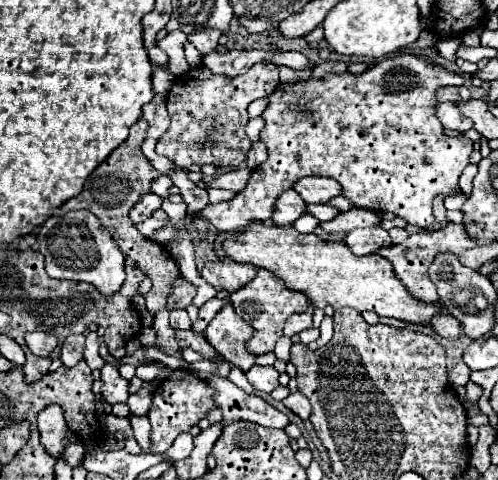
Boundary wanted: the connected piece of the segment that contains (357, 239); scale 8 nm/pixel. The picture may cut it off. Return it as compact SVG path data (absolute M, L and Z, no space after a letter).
M357 228L357 230L351 230L347 234L347 240L345 244L351 248L353 254L357 256L365 256L365 254L373 254L377 252L379 248L387 246L391 242L387 230L383 228Z

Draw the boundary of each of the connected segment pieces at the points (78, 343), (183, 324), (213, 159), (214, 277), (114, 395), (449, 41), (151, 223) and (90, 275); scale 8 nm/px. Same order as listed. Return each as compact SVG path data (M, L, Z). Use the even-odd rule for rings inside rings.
M71 334L69 338L65 338L61 348L61 362L65 366L73 366L83 358L83 342L85 342L83 334Z
M185 310L171 312L171 328L173 330L189 330L191 328L191 320L189 320Z
M255 64L249 72L243 76L235 76L233 80L223 78L223 76L213 76L205 66L203 68L193 68L179 76L167 96L167 112L171 118L169 130L163 134L163 138L157 142L157 154L167 156L169 160L175 162L179 168L189 168L191 164L213 164L213 166L223 166L223 168L237 168L245 162L247 152L251 148L251 140L245 134L245 124L249 122L247 106L257 100L257 98L267 98L279 84L279 70L273 64Z
M229 258L207 262L205 268L201 270L201 276L211 286L215 286L215 290L227 290L229 294L243 288L247 282L251 282L255 274L257 268L253 268L251 264L237 264Z
M105 364L103 370L101 370L101 380L103 380L101 396L103 396L103 400L107 404L113 406L117 402L127 402L127 398L129 398L129 392L127 392L129 382L119 376L117 368L113 368L111 364Z
M439 38L436 42L440 54L447 60L453 62L457 59L456 52L460 44L460 38Z
M153 217L147 219L145 222L136 225L137 229L146 238L152 238L155 231L164 228L167 225L167 220L157 220Z
M67 212L63 216L51 216L39 228L37 240L39 252L45 256L45 270L53 278L87 282L103 296L115 294L125 282L125 256L117 248L111 234L91 212Z

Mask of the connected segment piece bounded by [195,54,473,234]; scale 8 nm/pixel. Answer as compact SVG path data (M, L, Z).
M403 54L403 56L393 56L393 58L387 58L375 66L371 66L369 70L365 70L361 76L355 76L355 74L327 74L323 80L307 80L307 82L299 82L299 84L279 84L279 88L269 96L269 106L267 110L263 112L263 118L265 118L265 128L261 130L261 142L267 144L267 150L269 150L269 158L267 162L263 162L261 166L257 166L253 172L251 172L251 178L245 186L243 192L239 192L233 200L229 202L219 202L219 204L207 204L201 212L197 212L195 216L197 218L205 218L207 222L211 222L217 230L221 232L229 232L229 234L239 234L247 228L249 222L257 220L257 222L263 222L263 220L271 220L273 216L273 210L275 210L275 202L277 198L285 192L285 190L291 190L293 184L303 178L303 176L327 176L327 178L333 178L337 180L341 186L343 186L343 196L349 198L357 208L367 208L367 210L375 210L375 212L393 212L395 216L401 216L405 218L409 224L413 226L419 226L419 228L429 228L431 222L433 222L433 210L431 210L431 204L433 204L433 198L437 194L443 194L443 196L453 196L453 194L459 194L459 176L463 172L463 168L469 164L469 154L473 152L473 142L469 138L449 138L443 134L443 126L439 122L439 118L435 116L435 106L437 106L437 100L435 100L435 92L443 86L463 86L465 84L465 76L461 74L453 74L453 72L447 72L445 68L441 66L435 66L431 64L429 60L425 58L419 58L419 56L413 56L413 54Z

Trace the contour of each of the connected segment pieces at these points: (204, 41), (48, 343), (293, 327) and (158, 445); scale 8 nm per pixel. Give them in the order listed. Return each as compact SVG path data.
M201 28L201 30L195 30L187 36L187 40L201 52L201 54L209 54L217 48L217 40L223 32L221 30L211 30L211 28Z
M27 332L25 334L25 344L29 346L29 350L35 356L47 358L59 346L59 338L53 336L53 334L45 334L45 332Z
M309 306L309 310L303 312L303 314L295 314L295 316L291 316L291 318L285 322L285 330L283 330L283 334L289 336L289 338L293 338L293 336L299 334L301 330L311 328L311 324L313 324L313 306Z
M187 370L171 372L171 376L155 388L153 402L147 412L147 418L151 422L151 446L155 452L165 452L181 432L189 432L191 426L195 426L201 418L207 418L209 410L215 408L213 394L215 390L203 378L197 378Z

